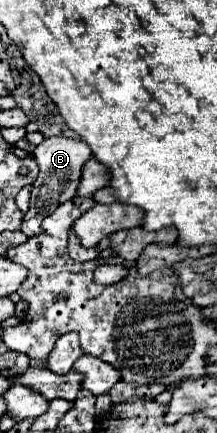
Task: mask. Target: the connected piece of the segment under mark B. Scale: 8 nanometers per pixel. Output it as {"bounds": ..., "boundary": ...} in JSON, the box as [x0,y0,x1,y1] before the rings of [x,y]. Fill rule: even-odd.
{"bounds":[22,137,92,237],"boundary":[[[48,137],[34,149],[32,155],[40,167],[40,173],[38,173],[38,179],[34,181],[30,209],[24,213],[24,219],[22,219],[22,231],[28,237],[40,233],[42,219],[46,215],[50,215],[60,203],[74,199],[82,165],[90,159],[92,151],[84,141],[74,141],[74,139],[64,139],[64,137]]]}

